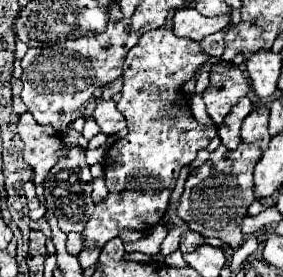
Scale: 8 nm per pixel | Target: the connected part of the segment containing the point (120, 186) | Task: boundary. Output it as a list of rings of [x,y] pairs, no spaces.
[[[159,27],[153,31],[147,31],[139,43],[129,49],[125,63],[123,63],[123,91],[121,101],[117,103],[117,109],[127,119],[129,133],[123,139],[117,139],[105,153],[105,181],[107,181],[107,197],[99,203],[95,203],[95,211],[89,217],[85,229],[83,229],[83,247],[103,247],[109,239],[117,237],[121,229],[135,229],[141,233],[149,233],[165,215],[169,195],[175,187],[177,175],[181,167],[189,165],[195,159],[195,153],[211,143],[211,139],[217,135],[215,125],[199,125],[191,111],[189,101],[181,93],[181,87],[185,81],[193,77],[199,65],[209,61],[209,57],[201,51],[199,43],[185,37],[175,37],[175,33],[167,27]]]

